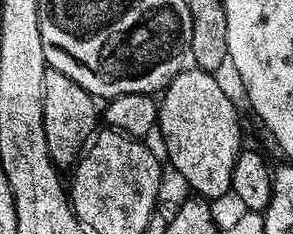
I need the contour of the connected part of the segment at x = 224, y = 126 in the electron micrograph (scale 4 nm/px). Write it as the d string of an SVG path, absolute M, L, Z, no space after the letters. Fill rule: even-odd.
M184 69L179 72L177 77L173 77L162 92L161 98L158 100L159 105L159 122L157 124L158 134L163 134L163 147L167 150L167 159L171 162L171 167L192 187L196 196L202 197L208 201L216 201L222 195L225 197L231 195L231 182L233 181L233 165L237 161L241 144L239 144L239 115L235 112L235 103L227 96L227 91L218 83L216 76L209 71L200 71L198 69Z

